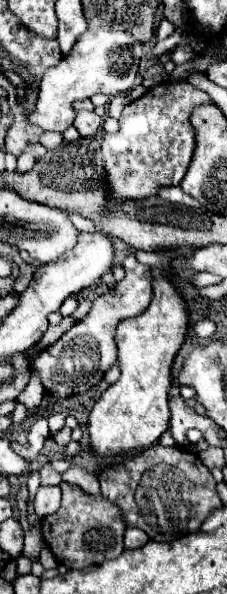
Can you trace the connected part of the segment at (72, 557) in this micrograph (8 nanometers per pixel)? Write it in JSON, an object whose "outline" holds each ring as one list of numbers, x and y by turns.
{"outline":[[62,482,62,506,56,514,42,520,44,542,56,556,56,560,68,568,84,570,96,566,102,560,118,558,124,552,124,530,126,522,122,520,120,508,104,498,102,494,86,494,82,488]]}

